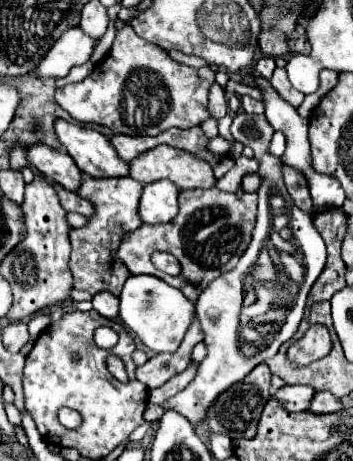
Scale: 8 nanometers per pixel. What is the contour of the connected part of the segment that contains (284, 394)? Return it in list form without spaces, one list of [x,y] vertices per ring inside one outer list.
[[[283,386],[279,388],[273,398],[287,410],[287,412],[303,412],[311,398],[313,398],[313,390],[309,386]]]

